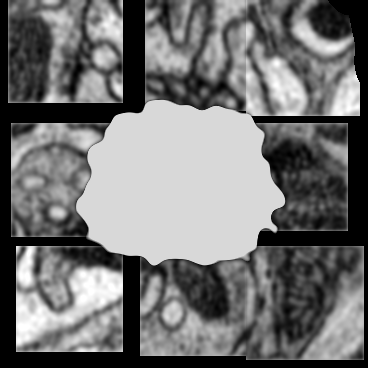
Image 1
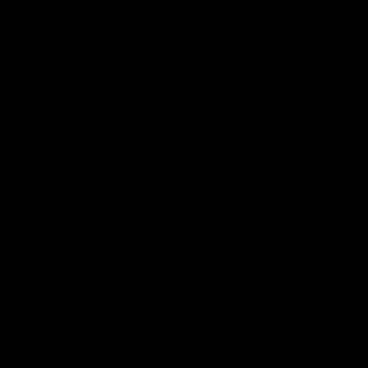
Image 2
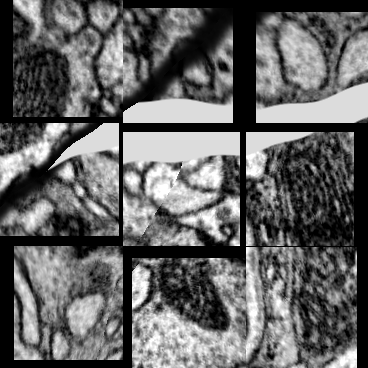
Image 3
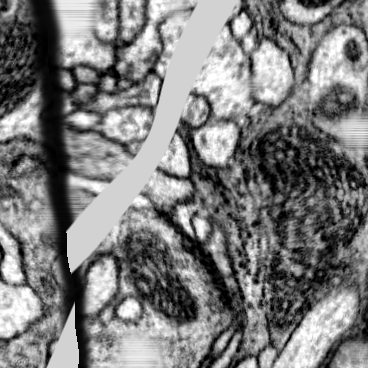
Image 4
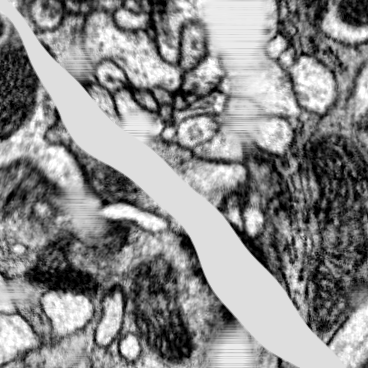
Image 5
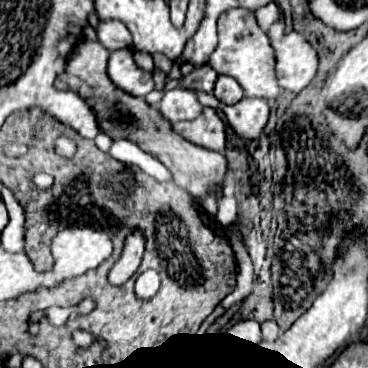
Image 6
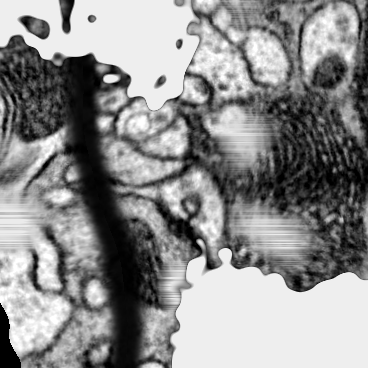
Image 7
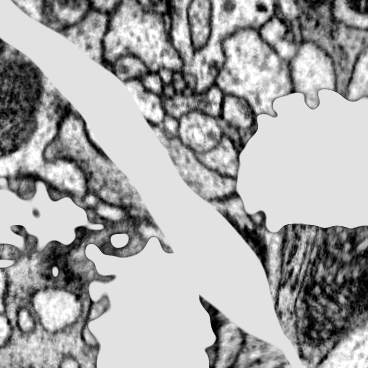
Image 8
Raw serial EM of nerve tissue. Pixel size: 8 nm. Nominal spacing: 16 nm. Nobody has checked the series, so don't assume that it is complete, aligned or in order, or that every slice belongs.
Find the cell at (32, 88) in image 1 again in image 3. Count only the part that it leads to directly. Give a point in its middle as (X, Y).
(46, 100)

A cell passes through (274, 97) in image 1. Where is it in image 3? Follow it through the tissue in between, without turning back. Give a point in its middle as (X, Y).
(306, 66)

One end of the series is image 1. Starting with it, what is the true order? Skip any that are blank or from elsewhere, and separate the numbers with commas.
1, 6, 5, 4, 8, 7, 3

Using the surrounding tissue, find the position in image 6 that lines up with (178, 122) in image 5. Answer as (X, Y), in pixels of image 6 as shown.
(167, 90)

